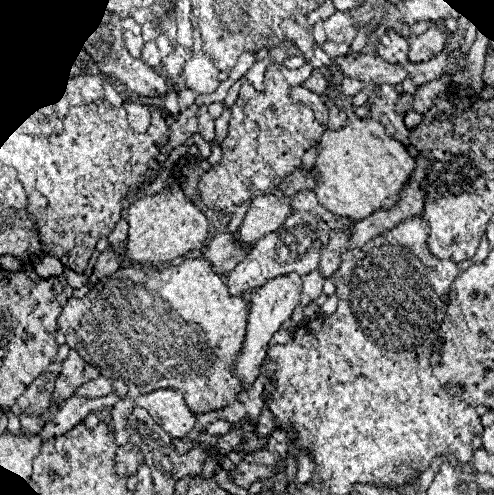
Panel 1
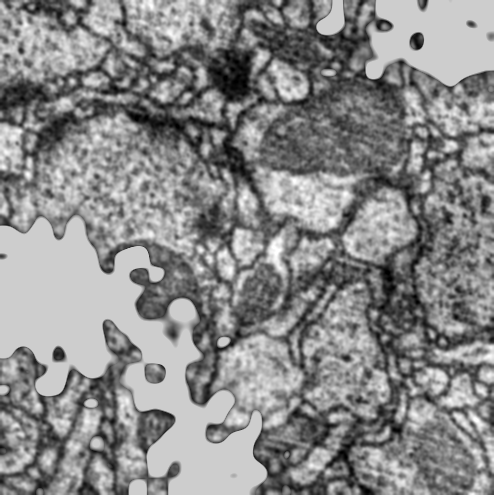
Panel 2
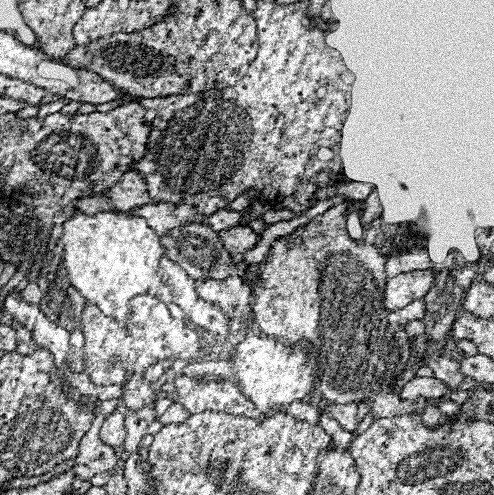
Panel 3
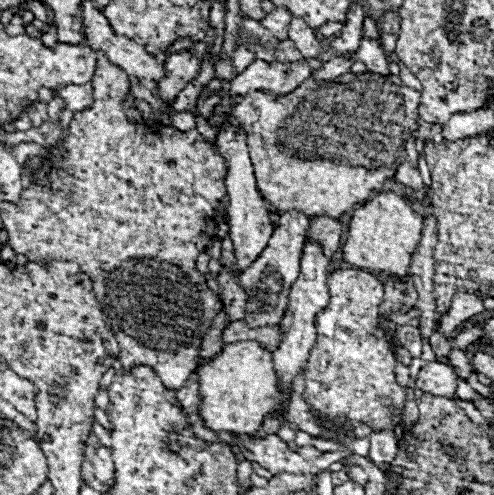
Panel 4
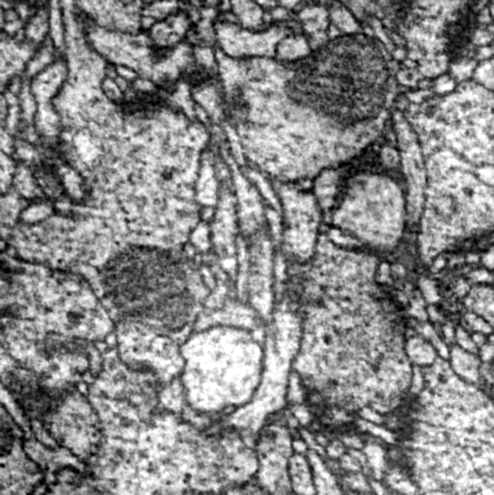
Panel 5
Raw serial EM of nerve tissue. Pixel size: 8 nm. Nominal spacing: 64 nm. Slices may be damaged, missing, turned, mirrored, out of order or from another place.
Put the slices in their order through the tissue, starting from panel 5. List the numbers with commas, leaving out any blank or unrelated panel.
5, 4, 1, 2, 3

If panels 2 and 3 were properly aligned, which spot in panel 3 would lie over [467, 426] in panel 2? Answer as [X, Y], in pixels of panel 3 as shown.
[65, 464]

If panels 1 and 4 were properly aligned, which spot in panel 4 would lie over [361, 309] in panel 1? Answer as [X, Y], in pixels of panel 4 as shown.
[172, 273]

